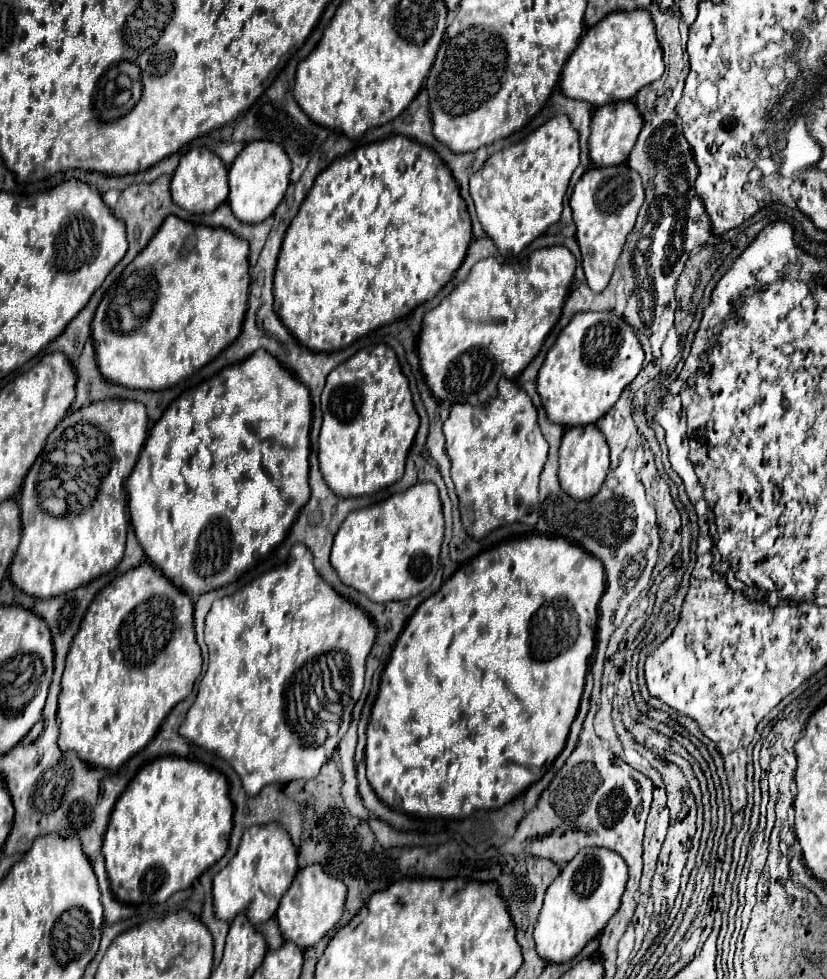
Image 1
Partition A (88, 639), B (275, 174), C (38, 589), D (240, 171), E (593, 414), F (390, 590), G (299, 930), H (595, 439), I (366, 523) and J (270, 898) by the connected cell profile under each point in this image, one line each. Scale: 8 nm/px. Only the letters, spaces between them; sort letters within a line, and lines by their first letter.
A
B D
C
E
F I
G
H
J

